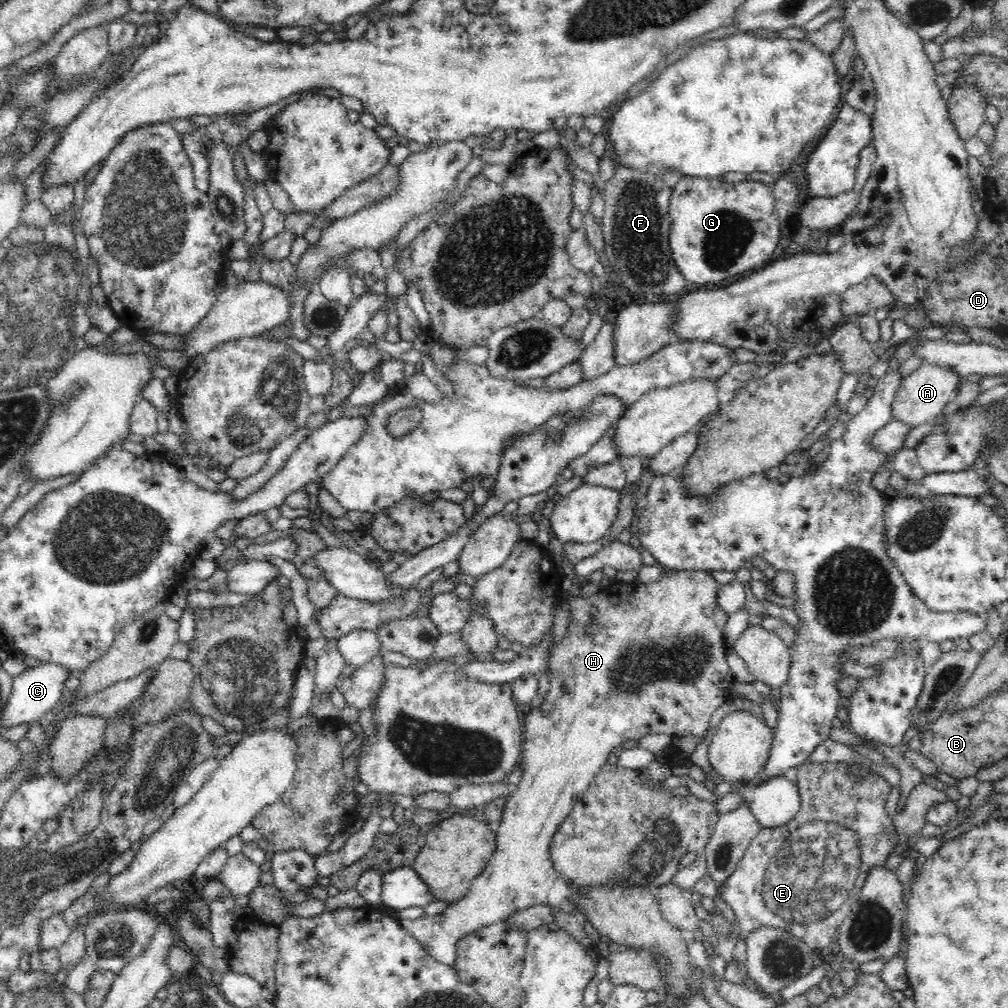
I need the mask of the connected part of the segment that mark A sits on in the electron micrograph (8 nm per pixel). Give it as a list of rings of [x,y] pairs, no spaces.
[[[922,363],[917,370],[903,378],[892,404],[894,419],[914,427],[920,424],[933,423],[933,420],[950,402],[952,396],[956,394],[956,390],[958,390],[958,386],[960,386],[962,380],[962,376],[950,367]]]

